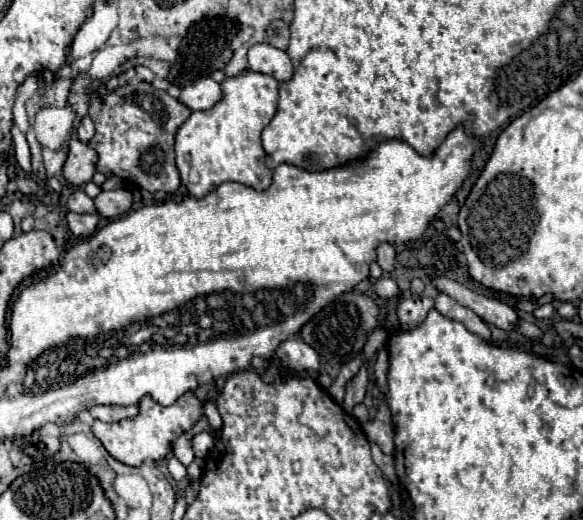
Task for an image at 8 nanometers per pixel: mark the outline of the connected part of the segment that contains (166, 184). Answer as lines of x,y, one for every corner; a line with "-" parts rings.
143,81
115,89
105,101
95,97
89,107
89,117
93,119
97,133
89,141
89,147
99,153
97,169
105,175
115,173
121,179
137,183
149,193
177,191
181,181
173,161
173,143
179,125
183,125
189,115
191,109
187,109
187,105
171,97
167,91
159,91

